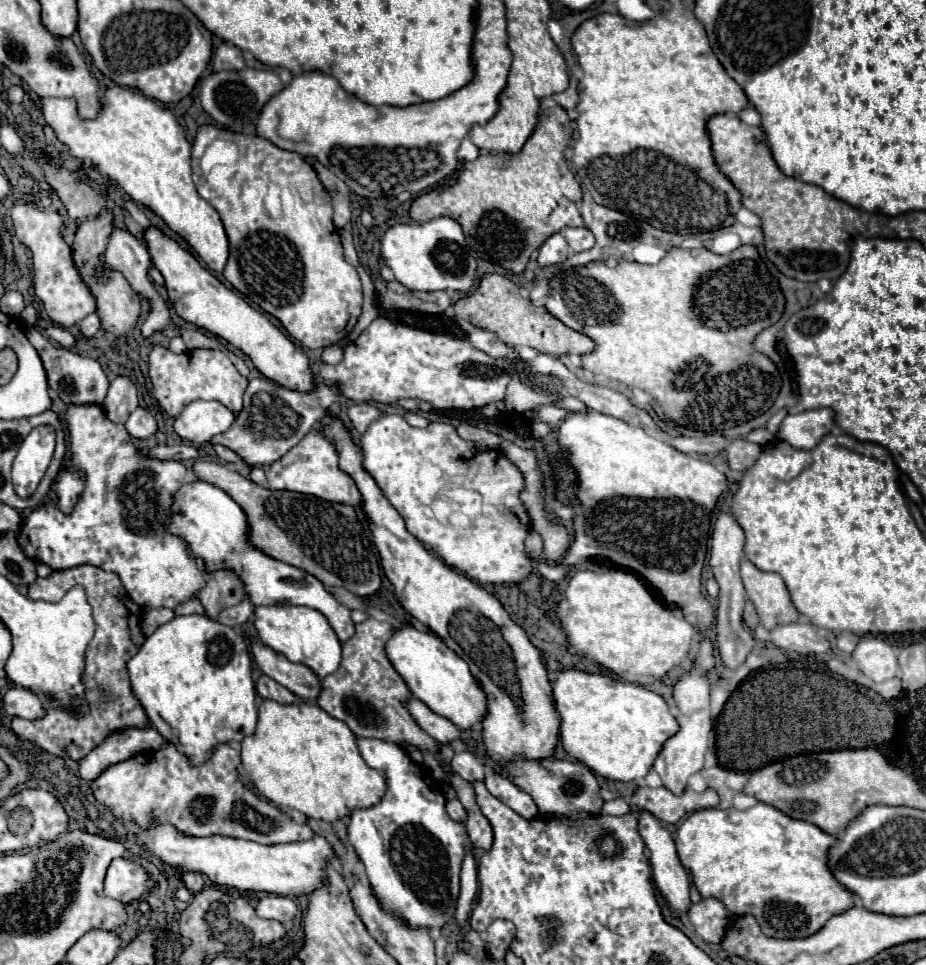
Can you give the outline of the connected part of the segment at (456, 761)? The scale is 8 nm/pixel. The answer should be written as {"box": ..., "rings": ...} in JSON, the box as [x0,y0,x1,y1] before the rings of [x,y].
{"box":[450,750,484,784],"rings":[[[468,750],[456,752],[456,756],[452,758],[450,766],[452,766],[454,772],[458,772],[470,784],[474,784],[476,780],[484,780],[484,762],[480,758],[476,758]]]}

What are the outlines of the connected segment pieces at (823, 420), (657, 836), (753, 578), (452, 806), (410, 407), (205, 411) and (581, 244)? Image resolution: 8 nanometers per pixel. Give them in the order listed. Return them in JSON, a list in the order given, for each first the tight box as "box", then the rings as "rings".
[{"box":[780,408,834,450],"rings":[[[832,408],[788,414],[780,426],[780,440],[800,450],[812,450],[822,440],[822,436],[834,428],[834,424]]]},{"box":[638,812,690,914],"rings":[[[638,812],[638,832],[646,844],[646,848],[652,852],[652,870],[654,870],[654,884],[660,890],[662,896],[666,896],[668,906],[672,910],[672,914],[680,914],[686,912],[690,906],[690,894],[688,894],[688,878],[686,878],[686,870],[680,864],[676,846],[672,842],[672,836],[666,828],[662,828],[660,820],[656,816],[652,816],[650,812]]]},{"box":[740,562,800,628],"rings":[[[742,562],[740,574],[746,594],[754,602],[764,628],[776,628],[776,624],[798,622],[800,614],[794,608],[786,584],[778,574],[762,572],[752,562]]]},{"box":[446,798,466,824],"rings":[[[456,798],[448,800],[448,802],[446,802],[446,812],[450,814],[452,820],[464,824],[464,820],[466,820],[466,810],[464,810],[464,806],[460,804],[460,800],[456,800]]]},{"box":[398,400,432,412],"rings":[[[400,400],[398,404],[408,412],[430,412],[432,410],[432,406],[422,400]]]},{"box":[174,402,234,444],"rings":[[[190,402],[174,420],[174,430],[182,440],[204,444],[212,436],[226,432],[234,424],[234,414],[220,402]]]},{"box":[562,226,594,252],"rings":[[[584,226],[582,228],[564,228],[562,236],[570,244],[572,252],[584,252],[584,250],[590,250],[594,246],[594,236]]]}]

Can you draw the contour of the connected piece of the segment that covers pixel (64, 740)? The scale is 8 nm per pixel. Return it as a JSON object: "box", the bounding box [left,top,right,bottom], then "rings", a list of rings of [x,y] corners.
{"box":[12,564,148,762],"rings":[[[88,564],[70,568],[70,570],[52,572],[48,578],[36,578],[36,582],[28,588],[28,596],[32,600],[58,602],[74,586],[82,586],[86,590],[86,596],[96,620],[96,634],[86,648],[86,668],[82,674],[90,712],[84,718],[74,718],[70,712],[60,708],[56,700],[50,700],[50,706],[42,720],[14,718],[12,728],[18,740],[28,740],[40,746],[42,750],[46,750],[48,754],[78,762],[94,746],[98,746],[110,732],[120,728],[130,728],[130,726],[142,728],[146,726],[148,718],[144,714],[144,708],[140,706],[140,702],[134,698],[130,690],[128,670],[126,670],[126,662],[140,650],[144,642],[144,634],[140,630],[142,610],[138,610],[138,606],[132,604],[120,578],[114,572],[106,572],[102,568],[88,566]]]}

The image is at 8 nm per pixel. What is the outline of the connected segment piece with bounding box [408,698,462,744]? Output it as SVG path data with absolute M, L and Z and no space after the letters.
M412 698L408 702L408 710L410 710L412 718L418 722L418 726L426 734L430 734L438 744L454 744L462 738L462 732L448 718L434 714L424 702Z

